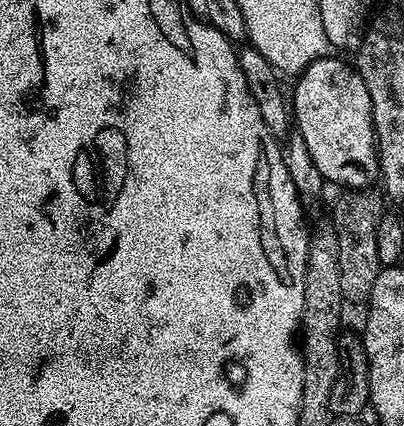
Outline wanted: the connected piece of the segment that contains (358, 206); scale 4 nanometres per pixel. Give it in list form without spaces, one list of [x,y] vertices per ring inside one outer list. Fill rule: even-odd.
[[[348,191],[336,201],[330,220],[338,239],[338,276],[342,282],[345,302],[367,302],[374,279],[378,279],[382,268],[378,259],[378,223],[386,209],[380,202],[381,194],[376,191]]]

